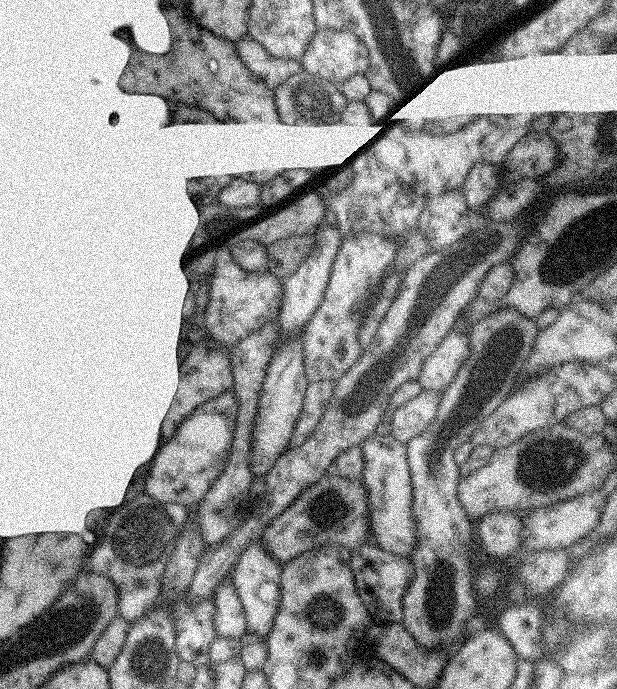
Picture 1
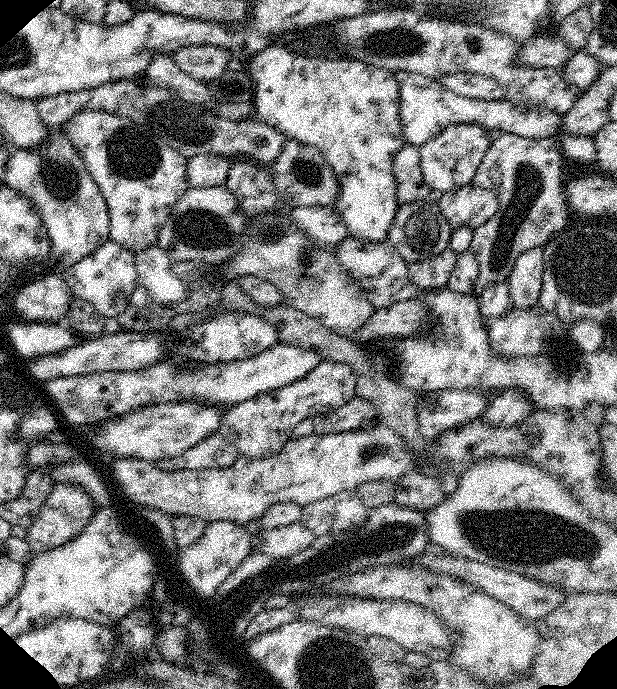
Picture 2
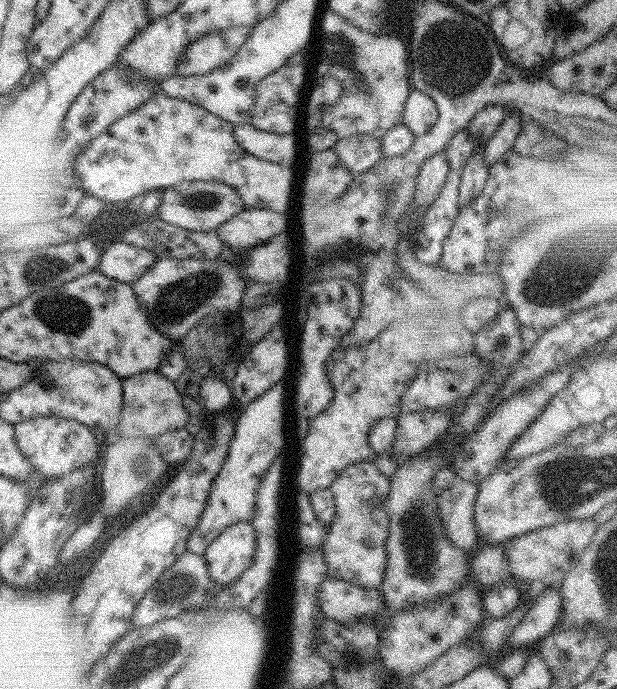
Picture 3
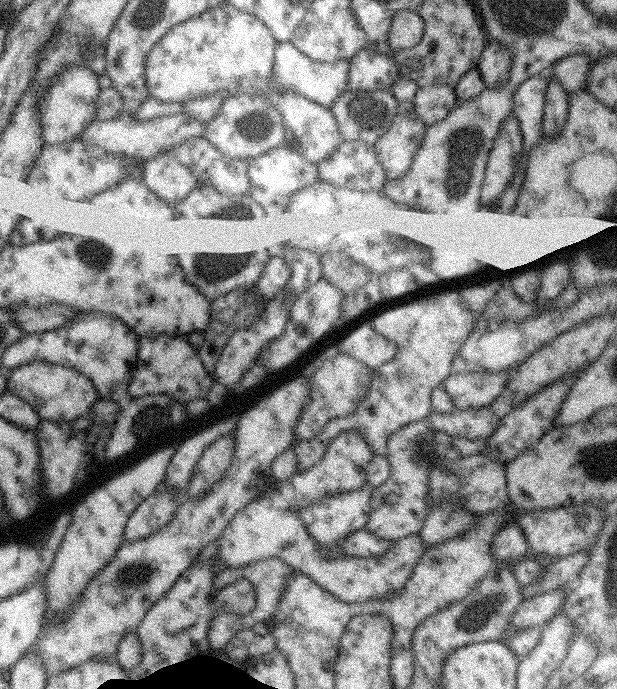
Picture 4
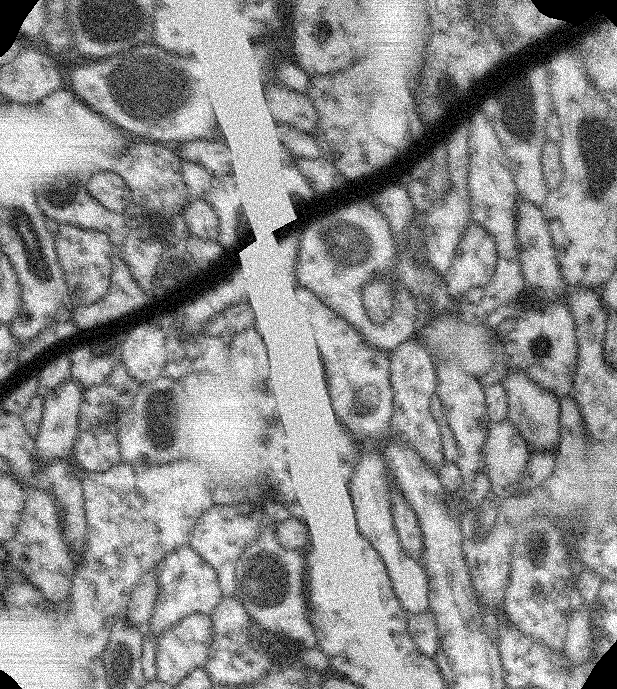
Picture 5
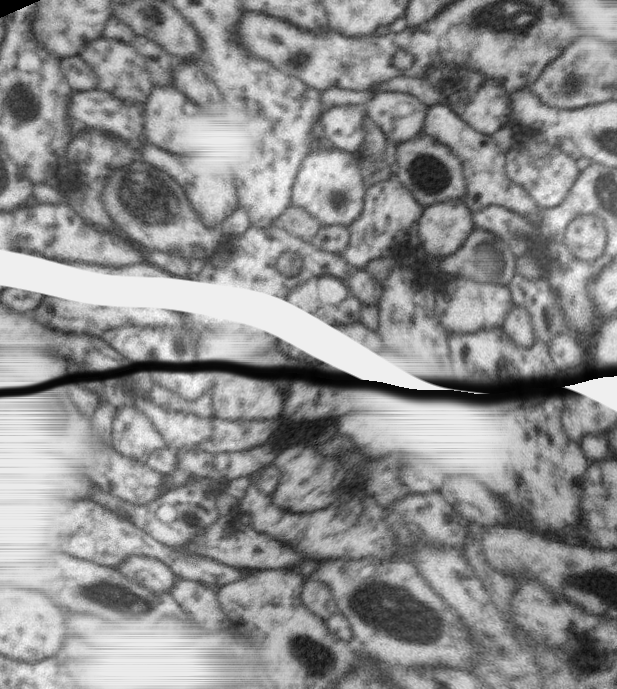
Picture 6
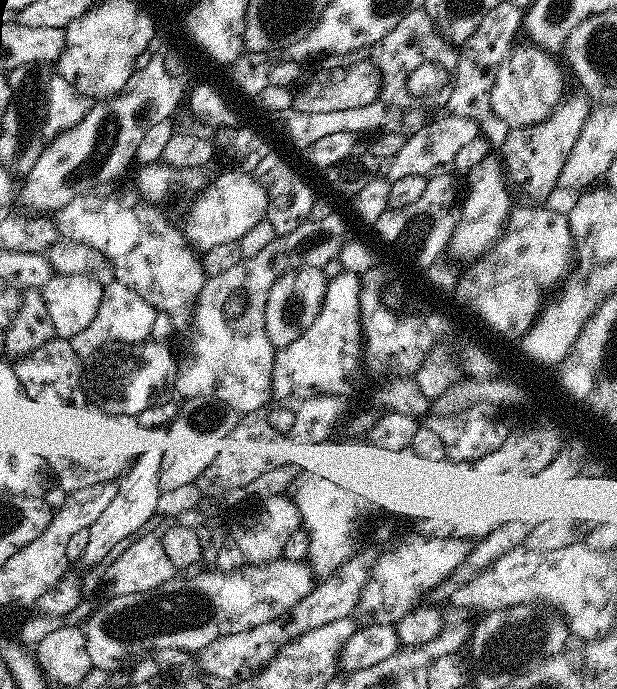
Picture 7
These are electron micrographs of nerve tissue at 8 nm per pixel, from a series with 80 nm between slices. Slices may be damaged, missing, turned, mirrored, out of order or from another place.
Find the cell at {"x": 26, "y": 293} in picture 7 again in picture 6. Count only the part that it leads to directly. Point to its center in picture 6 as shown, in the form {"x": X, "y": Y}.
{"x": 103, "y": 111}

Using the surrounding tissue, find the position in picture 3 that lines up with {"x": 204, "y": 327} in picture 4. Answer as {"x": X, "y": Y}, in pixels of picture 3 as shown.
{"x": 183, "y": 361}

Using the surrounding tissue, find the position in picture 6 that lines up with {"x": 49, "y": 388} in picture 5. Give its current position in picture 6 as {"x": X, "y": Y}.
{"x": 416, "y": 106}

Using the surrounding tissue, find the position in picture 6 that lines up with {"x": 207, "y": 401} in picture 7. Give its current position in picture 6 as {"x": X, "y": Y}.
{"x": 199, "y": 338}

